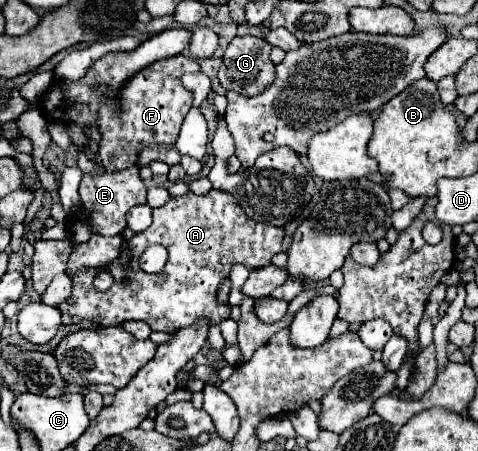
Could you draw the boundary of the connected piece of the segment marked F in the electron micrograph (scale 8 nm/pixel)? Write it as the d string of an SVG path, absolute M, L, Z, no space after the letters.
M175 55L153 63L125 81L117 95L117 109L101 107L97 113L97 125L101 131L99 163L107 171L119 171L135 165L137 153L145 145L173 147L181 129L181 123L193 103L193 95L181 85L181 75L199 71L199 63L187 55Z

